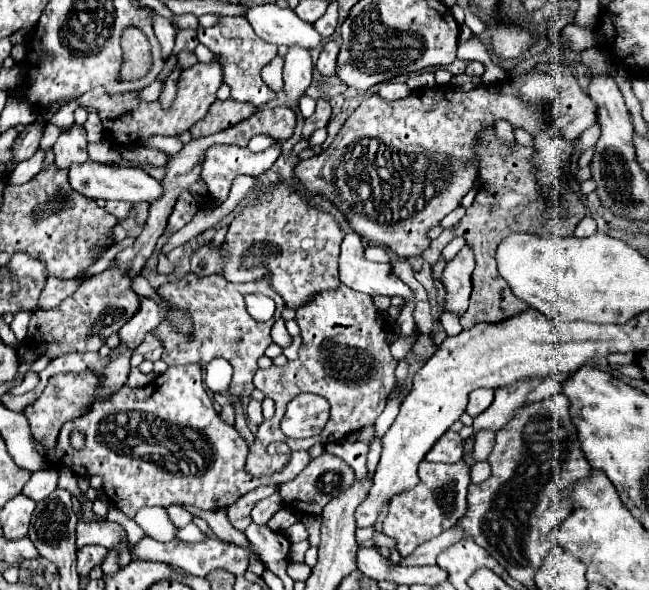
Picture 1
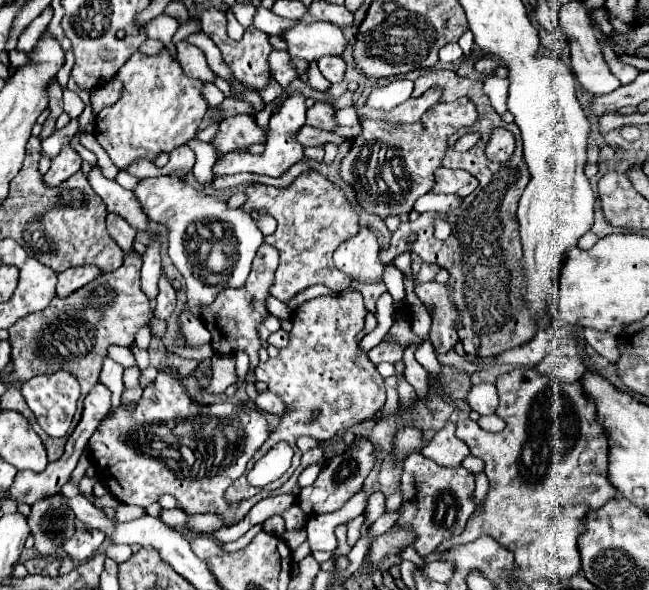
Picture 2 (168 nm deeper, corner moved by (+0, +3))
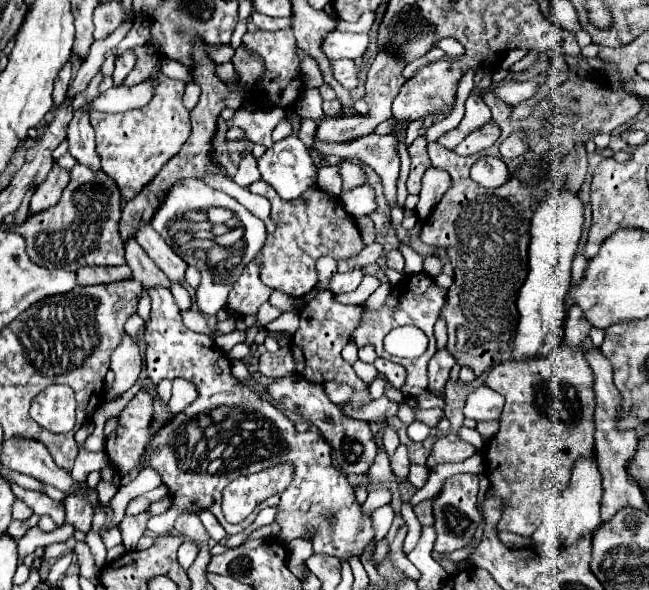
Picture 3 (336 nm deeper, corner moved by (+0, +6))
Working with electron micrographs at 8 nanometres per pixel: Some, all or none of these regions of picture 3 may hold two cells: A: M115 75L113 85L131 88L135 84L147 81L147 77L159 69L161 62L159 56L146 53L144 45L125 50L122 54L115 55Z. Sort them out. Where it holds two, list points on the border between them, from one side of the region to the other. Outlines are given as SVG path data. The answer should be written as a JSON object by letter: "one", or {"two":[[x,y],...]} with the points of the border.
{"A":{"two":[[133,49],[135,61],[131,70],[123,78],[121,85]]}}

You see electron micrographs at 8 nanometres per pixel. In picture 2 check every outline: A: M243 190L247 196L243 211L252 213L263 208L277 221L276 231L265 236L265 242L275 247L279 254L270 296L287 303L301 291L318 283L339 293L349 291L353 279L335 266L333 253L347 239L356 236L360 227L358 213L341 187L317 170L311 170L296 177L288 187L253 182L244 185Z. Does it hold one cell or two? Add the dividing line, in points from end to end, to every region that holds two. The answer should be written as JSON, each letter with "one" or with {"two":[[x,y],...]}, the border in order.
{"A":"one"}

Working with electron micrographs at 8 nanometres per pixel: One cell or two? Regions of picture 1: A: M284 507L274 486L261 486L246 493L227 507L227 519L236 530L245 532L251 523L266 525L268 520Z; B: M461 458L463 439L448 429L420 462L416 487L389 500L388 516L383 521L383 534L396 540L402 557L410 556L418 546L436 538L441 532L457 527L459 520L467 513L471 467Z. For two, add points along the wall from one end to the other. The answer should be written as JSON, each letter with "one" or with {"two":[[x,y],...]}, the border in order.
{"A":{"two":[[276,492],[274,491],[260,499],[251,508],[250,516],[253,522]]},"B":{"two":[[424,459],[430,462],[444,463],[460,461]]}}

